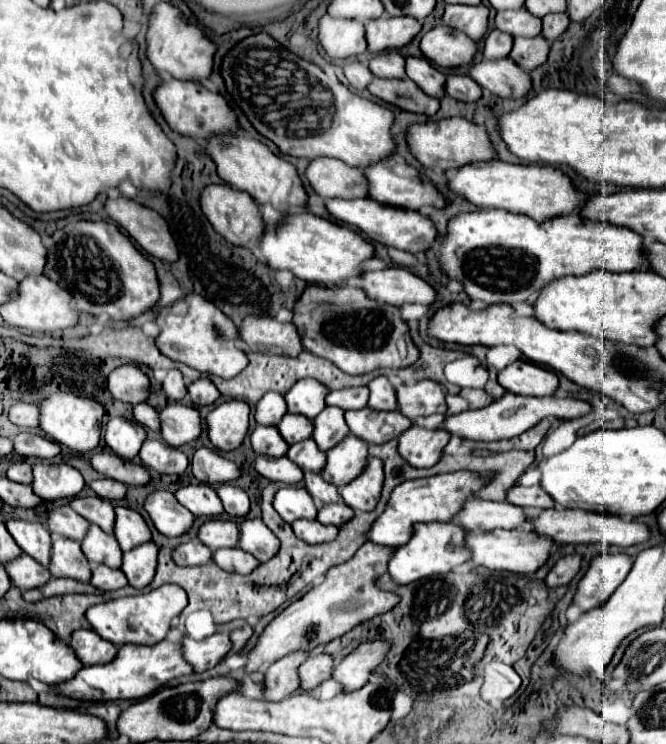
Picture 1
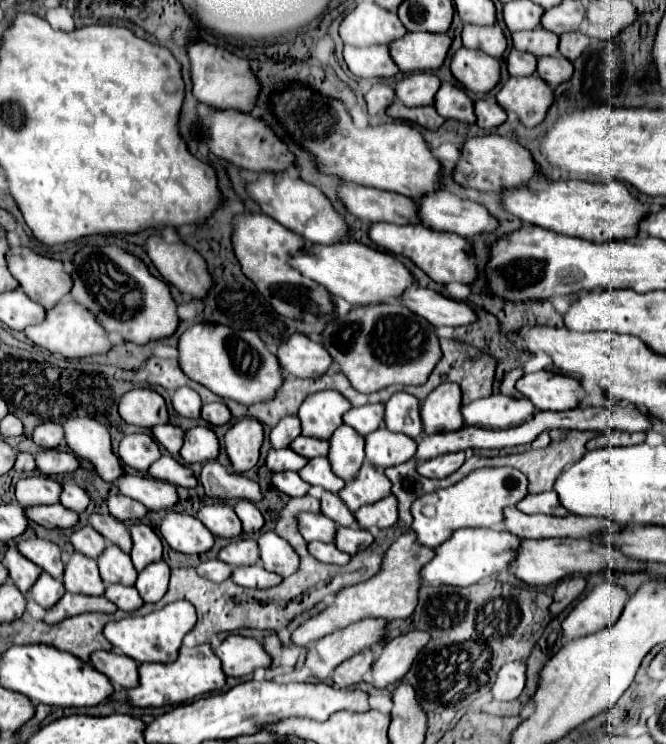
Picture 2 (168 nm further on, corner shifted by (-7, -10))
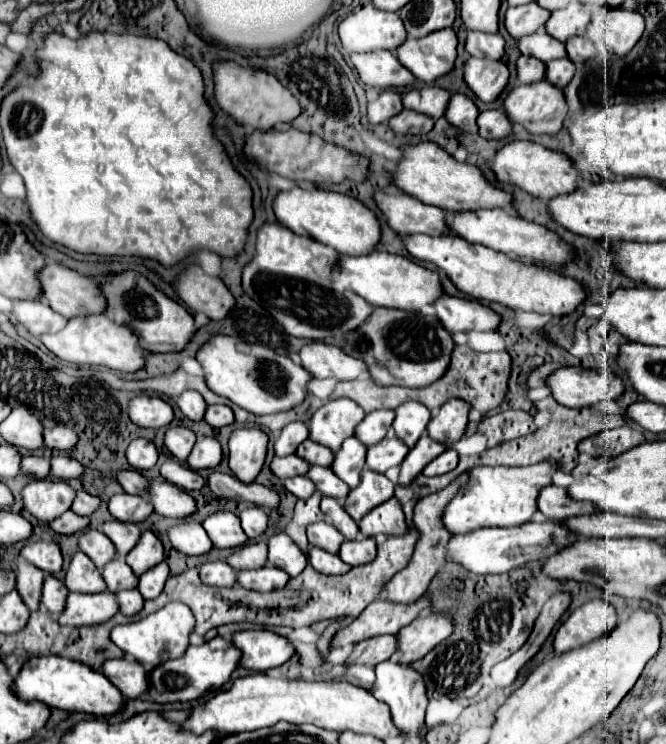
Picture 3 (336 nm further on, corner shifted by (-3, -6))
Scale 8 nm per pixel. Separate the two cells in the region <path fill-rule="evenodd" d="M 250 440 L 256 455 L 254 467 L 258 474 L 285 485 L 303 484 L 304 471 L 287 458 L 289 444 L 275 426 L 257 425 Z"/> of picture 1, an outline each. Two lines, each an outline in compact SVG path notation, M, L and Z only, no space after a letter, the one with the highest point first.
M257 425L250 440L255 455L279 458L280 456L286 456L289 450L289 444L281 437L275 426Z
M256 455L254 462L256 472L272 482L281 482L285 485L301 485L304 481L304 471L287 456L273 458Z

